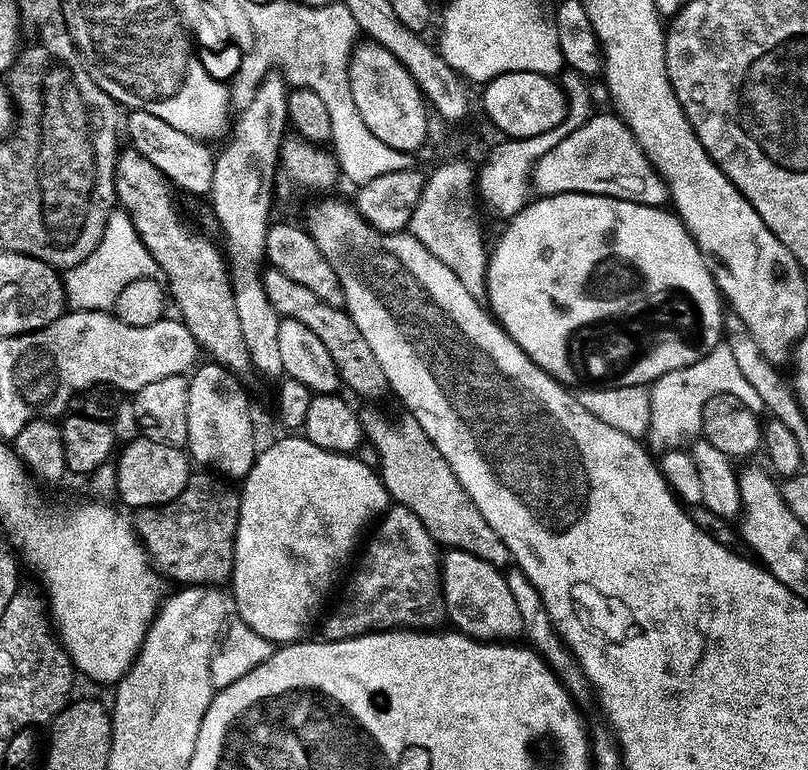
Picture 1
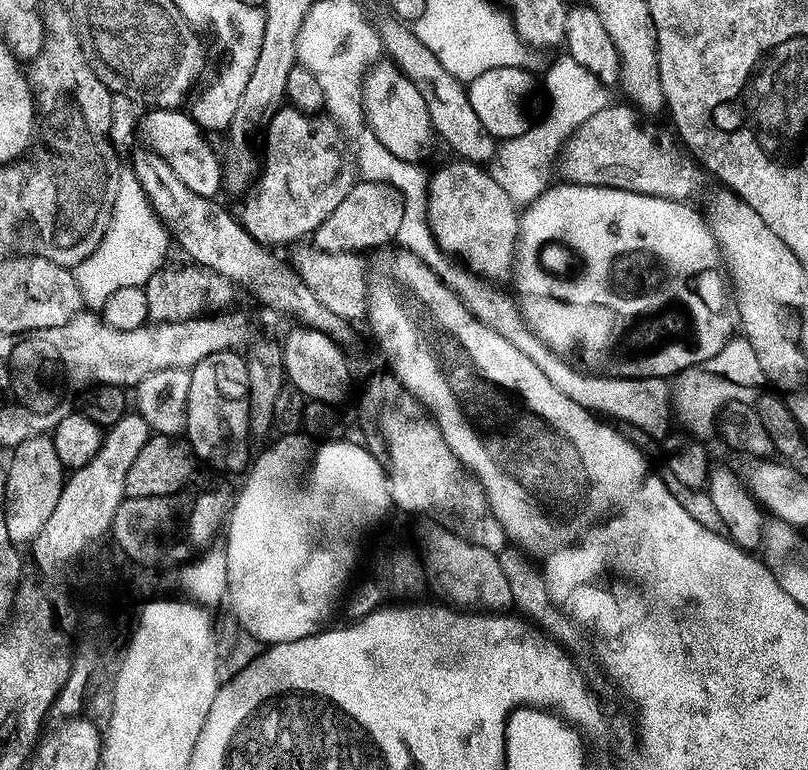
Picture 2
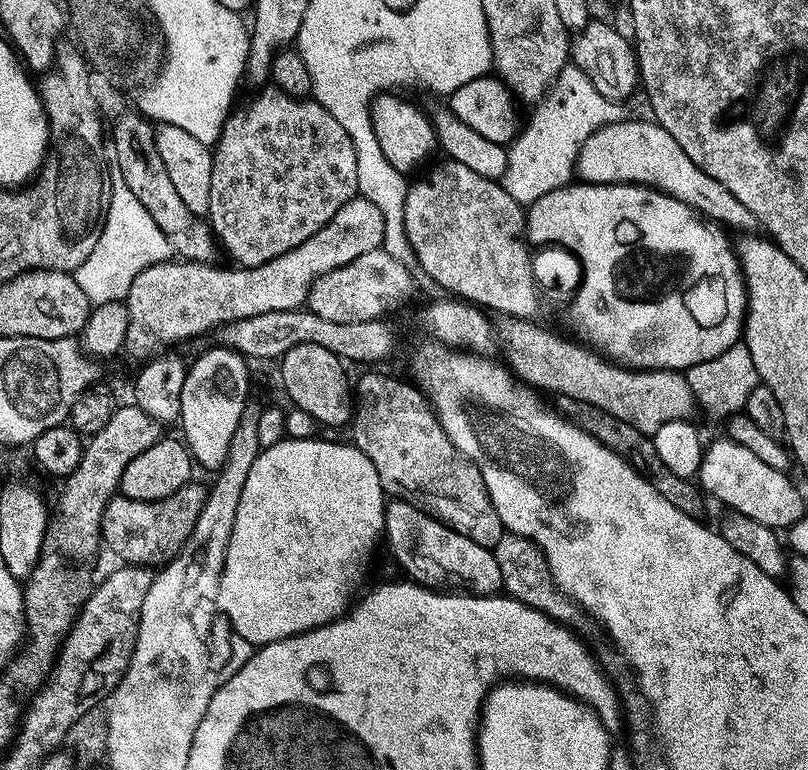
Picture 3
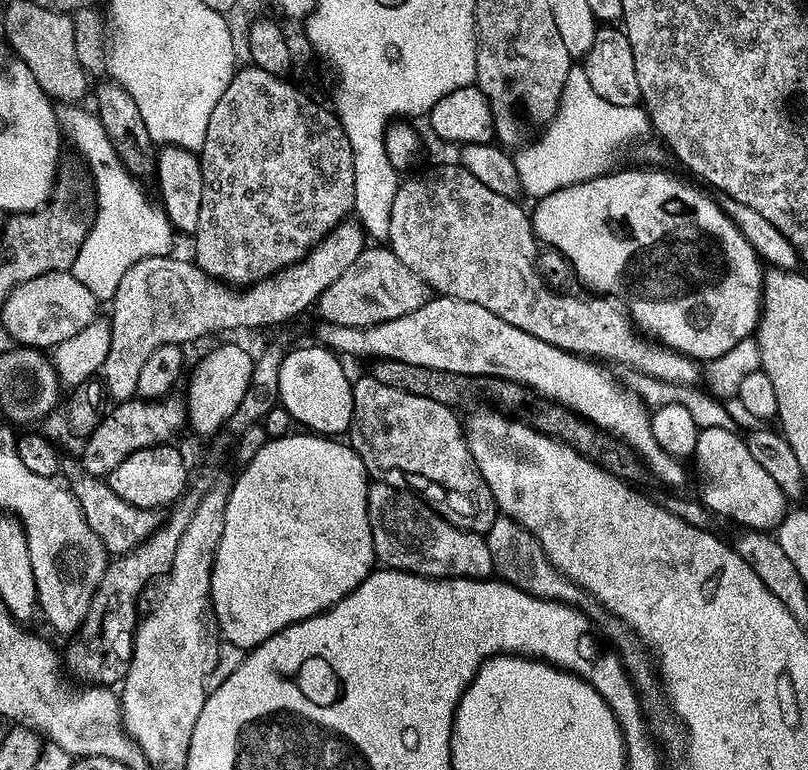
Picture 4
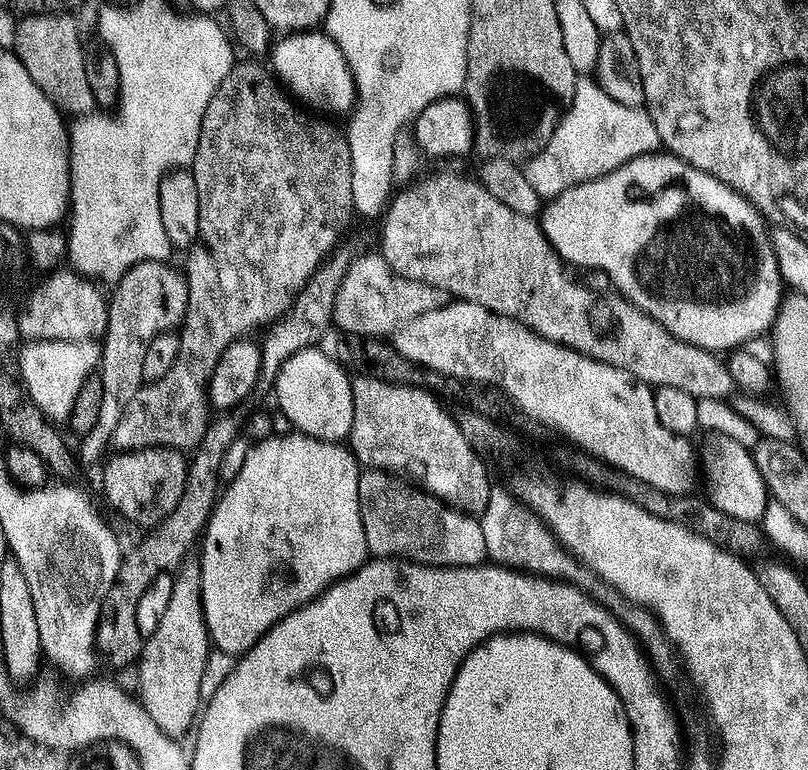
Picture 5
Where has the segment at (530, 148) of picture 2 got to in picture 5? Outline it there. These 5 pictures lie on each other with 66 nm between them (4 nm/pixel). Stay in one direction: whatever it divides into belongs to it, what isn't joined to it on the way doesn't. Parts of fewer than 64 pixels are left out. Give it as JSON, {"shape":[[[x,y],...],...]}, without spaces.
{"shape":[[[588,76],[576,81],[574,98],[550,142],[523,165],[526,178],[542,198],[551,198],[587,180],[605,176],[618,166],[639,156],[655,153],[661,147],[660,135],[644,108],[622,106],[614,102],[595,79]]]}

